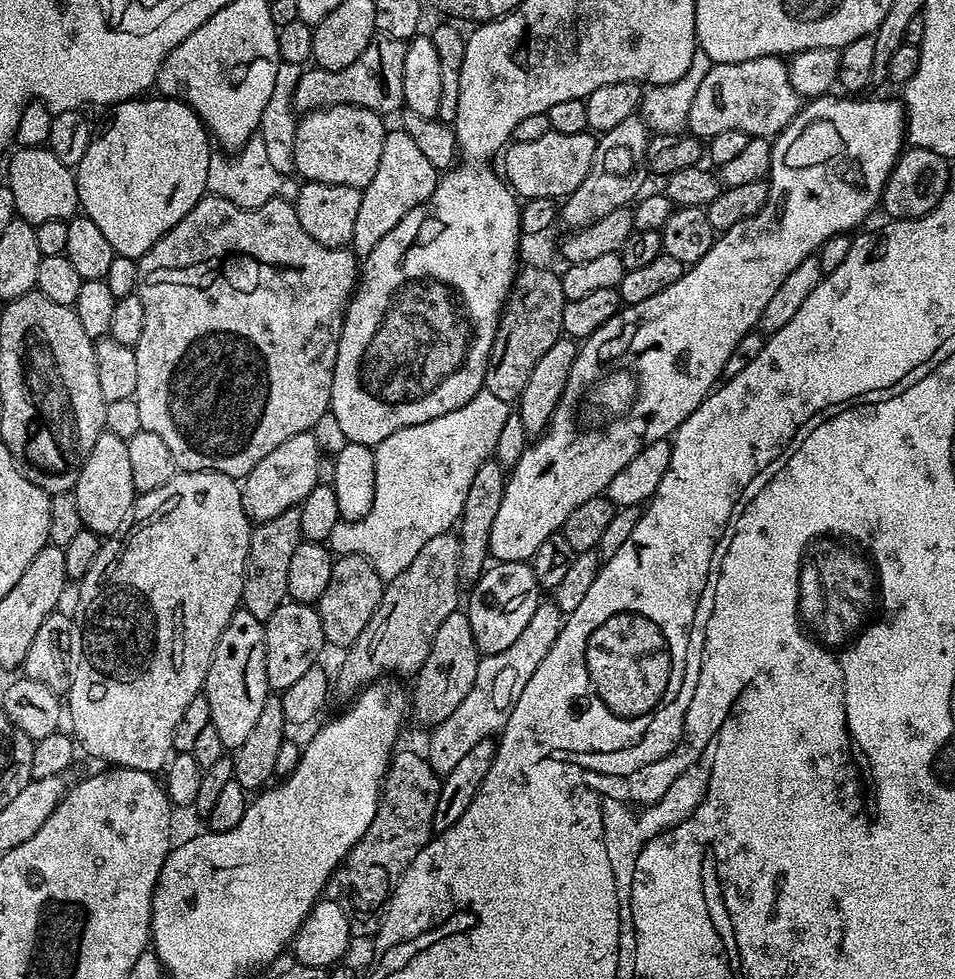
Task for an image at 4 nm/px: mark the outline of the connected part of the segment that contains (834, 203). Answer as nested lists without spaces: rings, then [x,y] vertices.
[[[829,94],[809,99],[796,113],[795,118],[771,141],[772,166],[768,169],[766,177],[768,201],[758,214],[730,226],[730,230],[719,233],[716,241],[710,246],[710,250],[706,250],[706,255],[698,258],[696,264],[685,270],[682,278],[678,278],[678,282],[674,282],[674,286],[666,286],[666,290],[662,290],[662,294],[654,294],[654,298],[646,298],[646,302],[621,307],[620,311],[614,314],[614,318],[610,318],[610,322],[598,326],[598,330],[594,334],[590,334],[588,339],[577,347],[574,366],[570,366],[570,374],[566,378],[566,390],[562,392],[562,398],[558,402],[554,414],[548,419],[547,428],[531,441],[530,446],[522,454],[522,458],[518,458],[516,465],[507,473],[508,481],[504,487],[502,502],[499,504],[498,514],[494,518],[494,526],[490,526],[488,551],[493,561],[531,561],[538,546],[542,546],[542,542],[546,542],[546,538],[550,538],[550,534],[561,531],[566,518],[570,518],[570,514],[574,514],[574,510],[578,510],[578,506],[582,506],[582,502],[607,493],[614,474],[618,474],[618,470],[622,470],[622,466],[626,466],[626,462],[630,462],[630,458],[634,458],[634,454],[646,450],[646,446],[650,446],[650,442],[668,440],[676,429],[682,426],[682,422],[686,422],[686,418],[690,418],[690,414],[694,414],[694,410],[698,410],[698,406],[707,398],[708,393],[717,387],[718,381],[724,374],[726,358],[730,358],[730,354],[734,354],[738,342],[742,342],[744,335],[759,325],[760,315],[766,310],[766,302],[770,302],[770,298],[774,298],[774,293],[778,290],[778,286],[782,286],[782,281],[789,276],[790,270],[794,270],[794,266],[798,266],[798,262],[802,262],[807,256],[816,256],[826,242],[826,238],[830,238],[834,234],[851,233],[853,231],[851,228],[859,229],[861,227],[859,224],[875,208],[877,211],[884,195],[884,183],[888,181],[890,170],[896,164],[896,160],[900,157],[906,144],[906,117],[903,103],[899,99],[856,100],[860,98],[846,98],[850,100],[843,100],[842,97],[836,95]]]

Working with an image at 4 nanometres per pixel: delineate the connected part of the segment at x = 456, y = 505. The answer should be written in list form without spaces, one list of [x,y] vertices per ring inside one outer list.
[[[482,390],[474,394],[474,398],[466,402],[466,406],[450,410],[450,414],[442,414],[442,418],[430,418],[430,422],[406,426],[390,434],[390,438],[386,438],[374,448],[377,482],[373,509],[360,521],[341,519],[340,523],[334,526],[334,530],[330,530],[330,538],[326,542],[328,547],[341,556],[365,556],[385,582],[402,574],[402,570],[406,570],[406,566],[414,562],[418,550],[422,550],[422,546],[426,546],[430,538],[438,538],[438,534],[452,532],[457,527],[462,506],[466,506],[470,481],[474,479],[478,466],[482,466],[482,462],[489,460],[495,453],[498,438],[509,415],[509,401]]]

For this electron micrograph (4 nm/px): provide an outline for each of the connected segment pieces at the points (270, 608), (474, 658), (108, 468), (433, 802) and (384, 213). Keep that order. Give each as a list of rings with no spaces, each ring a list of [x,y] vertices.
[[[299,507],[282,510],[278,518],[259,521],[253,527],[240,598],[242,607],[250,614],[254,614],[254,618],[268,620],[270,614],[274,614],[274,610],[278,610],[278,606],[282,606],[285,600],[289,599],[286,581],[294,550],[298,550],[302,542],[301,530],[302,514]]]
[[[457,610],[446,617],[446,622],[438,626],[438,634],[434,634],[434,646],[430,646],[430,654],[426,654],[426,662],[415,673],[416,693],[410,696],[410,708],[416,712],[416,720],[420,724],[435,726],[446,722],[454,710],[458,710],[462,698],[470,694],[470,686],[474,686],[474,678],[478,674],[481,662],[480,651],[474,642],[474,630],[470,630],[470,618],[467,611]]]
[[[105,430],[96,440],[87,460],[83,462],[77,484],[72,491],[83,527],[101,536],[119,533],[131,517],[136,497],[127,441]]]
[[[397,751],[388,765],[388,773],[384,776],[384,786],[380,790],[380,805],[374,814],[374,822],[362,834],[362,838],[346,854],[346,858],[332,871],[328,880],[326,896],[329,900],[337,900],[348,917],[368,916],[371,912],[379,913],[387,905],[392,889],[402,878],[402,874],[414,862],[418,850],[422,850],[433,839],[432,823],[434,810],[438,806],[441,777],[428,765],[427,759],[416,752]]]
[[[403,130],[389,131],[382,142],[382,158],[378,161],[378,170],[370,184],[361,191],[361,206],[358,218],[355,219],[354,232],[350,247],[357,257],[363,258],[414,210],[414,206],[422,206],[430,194],[434,194],[438,170],[430,166],[430,162],[415,144],[414,138]]]

